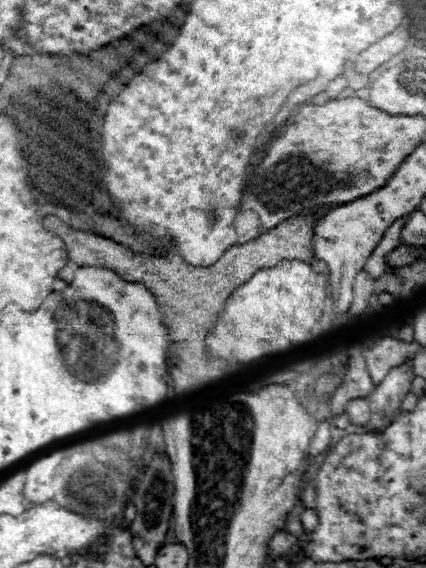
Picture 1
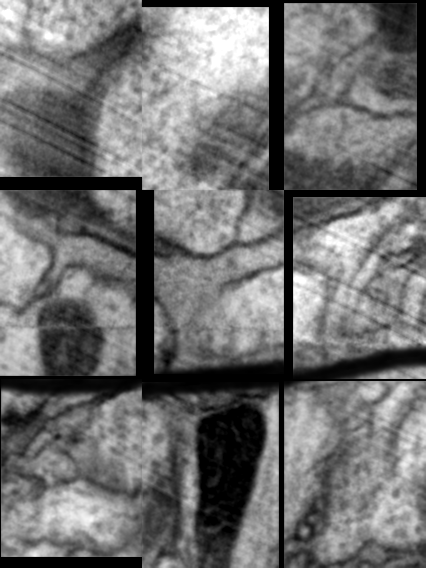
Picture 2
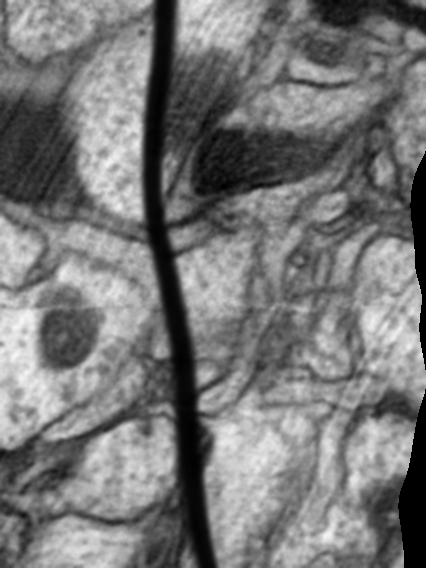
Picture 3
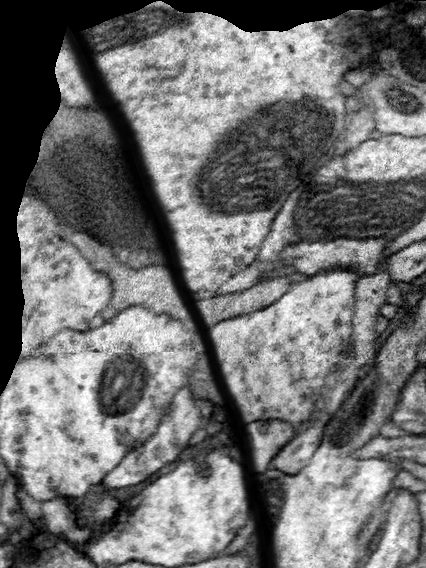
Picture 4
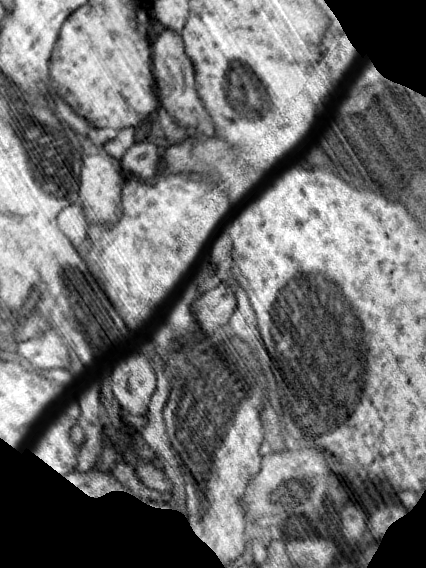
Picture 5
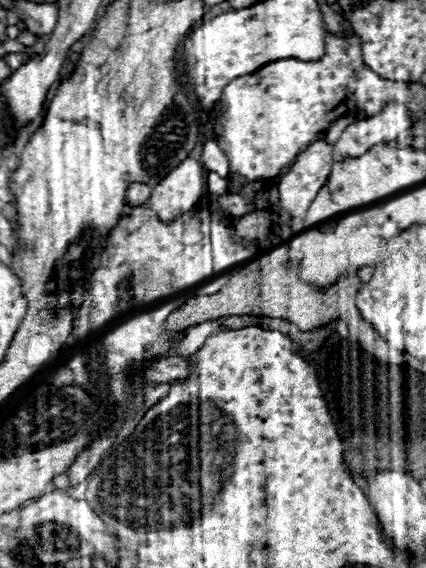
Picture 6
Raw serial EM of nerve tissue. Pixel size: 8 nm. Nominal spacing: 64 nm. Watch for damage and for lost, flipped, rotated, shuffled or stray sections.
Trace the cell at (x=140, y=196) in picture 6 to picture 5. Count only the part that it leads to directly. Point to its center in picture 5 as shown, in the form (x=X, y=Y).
(x=73, y=223)

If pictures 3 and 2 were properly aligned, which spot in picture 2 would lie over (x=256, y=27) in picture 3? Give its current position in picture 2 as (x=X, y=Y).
(x=318, y=46)

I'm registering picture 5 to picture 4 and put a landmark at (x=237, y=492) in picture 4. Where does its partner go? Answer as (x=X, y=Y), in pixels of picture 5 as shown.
(x=91, y=109)

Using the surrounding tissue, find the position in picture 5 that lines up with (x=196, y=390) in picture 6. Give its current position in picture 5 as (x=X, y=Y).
(x=271, y=279)

